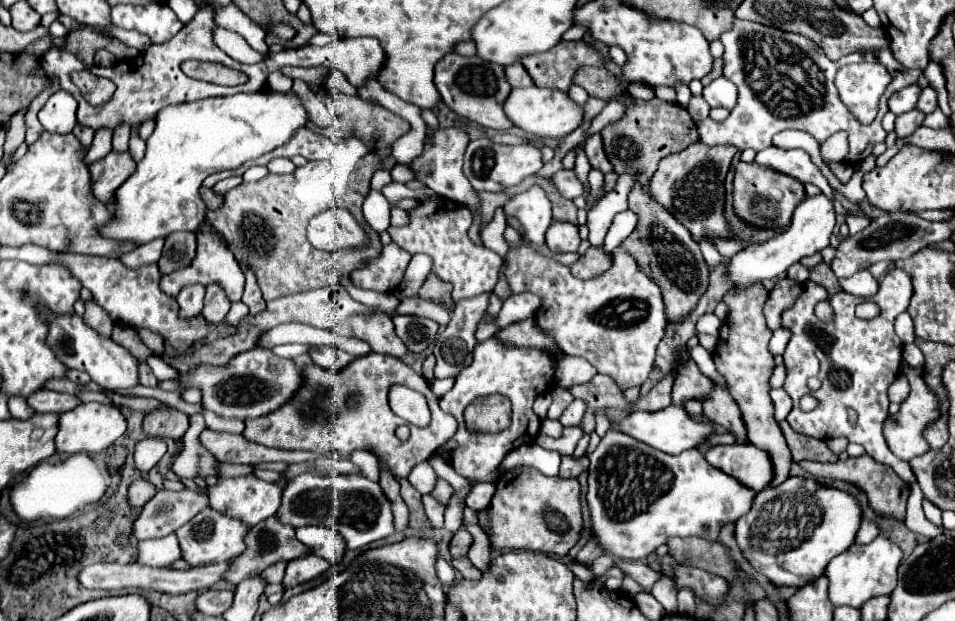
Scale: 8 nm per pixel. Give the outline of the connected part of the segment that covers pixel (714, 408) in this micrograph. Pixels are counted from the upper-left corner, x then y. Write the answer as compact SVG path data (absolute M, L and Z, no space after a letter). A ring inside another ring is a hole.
M719 386L703 400L703 414L711 422L723 426L729 434L737 438L737 442L749 444L745 434L745 422L741 418L741 410L737 410L737 402L733 402L731 394Z

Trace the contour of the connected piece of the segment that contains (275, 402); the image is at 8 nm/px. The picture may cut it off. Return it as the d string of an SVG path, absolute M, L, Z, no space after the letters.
M253 348L247 350L245 354L237 354L229 366L195 366L189 370L189 374L181 374L175 380L165 380L159 382L161 390L189 390L189 388L199 388L201 390L201 404L207 410L213 410L219 416L225 418L257 418L263 414L273 412L281 404L285 404L291 394L301 386L301 374L299 368L293 364L293 360L279 358L267 348Z

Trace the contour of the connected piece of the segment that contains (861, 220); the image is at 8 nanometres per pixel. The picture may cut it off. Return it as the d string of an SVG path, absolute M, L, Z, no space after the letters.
M849 216L845 222L848 225L850 235L855 235L870 224L870 220L862 216Z

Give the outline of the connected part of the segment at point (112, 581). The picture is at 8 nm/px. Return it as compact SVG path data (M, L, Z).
M93 564L83 568L77 574L77 580L83 588L89 590L119 590L119 588L143 588L143 590L155 590L165 594L187 594L187 592L203 592L217 584L221 580L221 574L227 570L227 564L209 564L209 566L197 566L189 570L167 570L167 568L151 568L151 566L139 566L139 564Z

